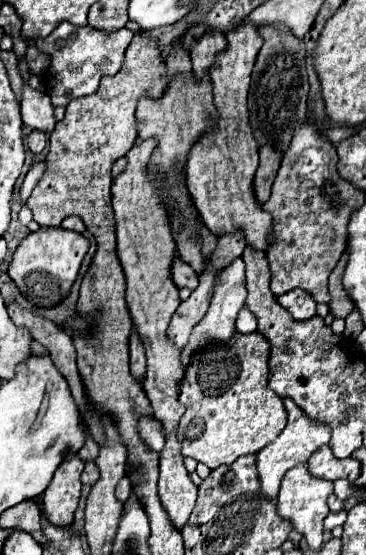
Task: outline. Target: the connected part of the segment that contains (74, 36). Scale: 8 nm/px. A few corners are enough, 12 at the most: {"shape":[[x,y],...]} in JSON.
{"shape":[[61,22],[51,56],[53,106],[89,96],[125,62],[133,32]]}

